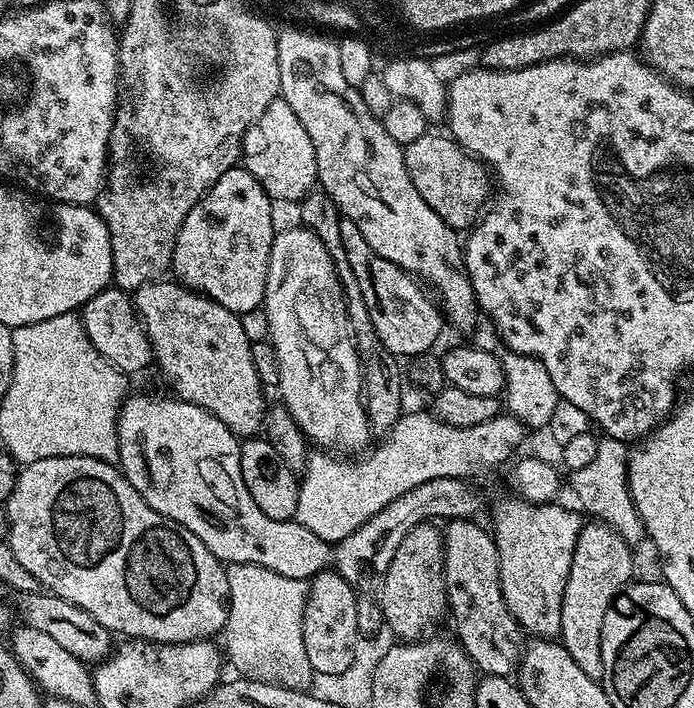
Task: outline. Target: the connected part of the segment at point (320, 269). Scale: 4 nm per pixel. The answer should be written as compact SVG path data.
M295 226L277 231L272 240L268 277L262 309L268 319L267 339L277 352L279 399L288 408L294 422L315 447L332 454L356 454L370 437L368 416L364 413L362 370L356 343L350 330L350 318L344 301L344 287L319 238L309 228Z

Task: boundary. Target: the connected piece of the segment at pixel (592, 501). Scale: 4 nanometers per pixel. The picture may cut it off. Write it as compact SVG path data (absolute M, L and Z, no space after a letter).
M601 439L598 454L594 454L592 461L582 466L582 470L571 473L570 479L572 479L572 492L576 495L577 502L581 504L579 507L585 513L588 511L593 521L609 524L623 540L635 542L639 536L645 535L645 531L628 489L629 451L629 445L623 440Z

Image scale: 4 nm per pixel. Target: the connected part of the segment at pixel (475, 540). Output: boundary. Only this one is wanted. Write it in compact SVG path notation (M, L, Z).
M449 520L443 525L444 533L444 588L448 591L448 607L450 620L456 623L455 639L466 650L466 654L477 669L486 676L511 677L517 671L522 655L522 629L510 614L504 601L500 585L500 567L498 566L498 550L493 533L482 525L471 520Z

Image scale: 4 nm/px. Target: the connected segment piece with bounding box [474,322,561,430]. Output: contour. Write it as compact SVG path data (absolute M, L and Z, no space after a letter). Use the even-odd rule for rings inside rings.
M484 322L475 329L475 347L499 354L500 365L504 371L504 391L502 393L502 404L507 415L520 421L525 429L544 428L548 423L557 419L554 414L554 406L561 400L556 393L554 382L550 382L550 374L546 374L546 366L542 366L540 360L532 356L520 356L517 352L505 350L504 342L496 333L491 323Z

